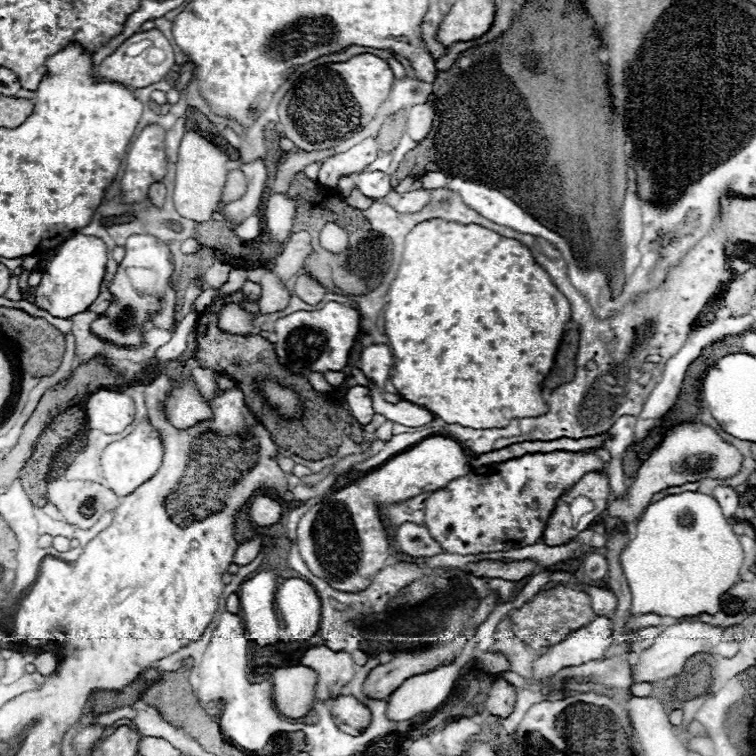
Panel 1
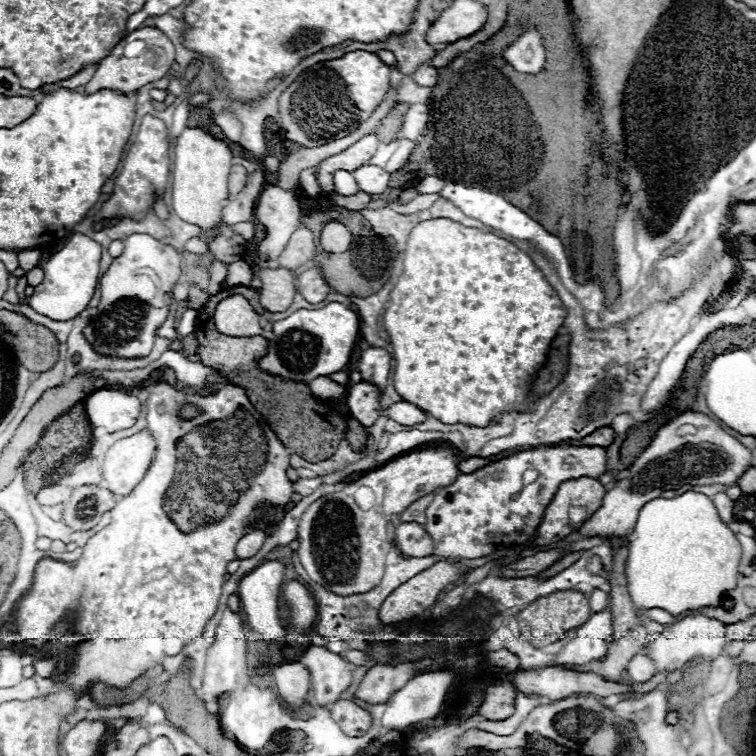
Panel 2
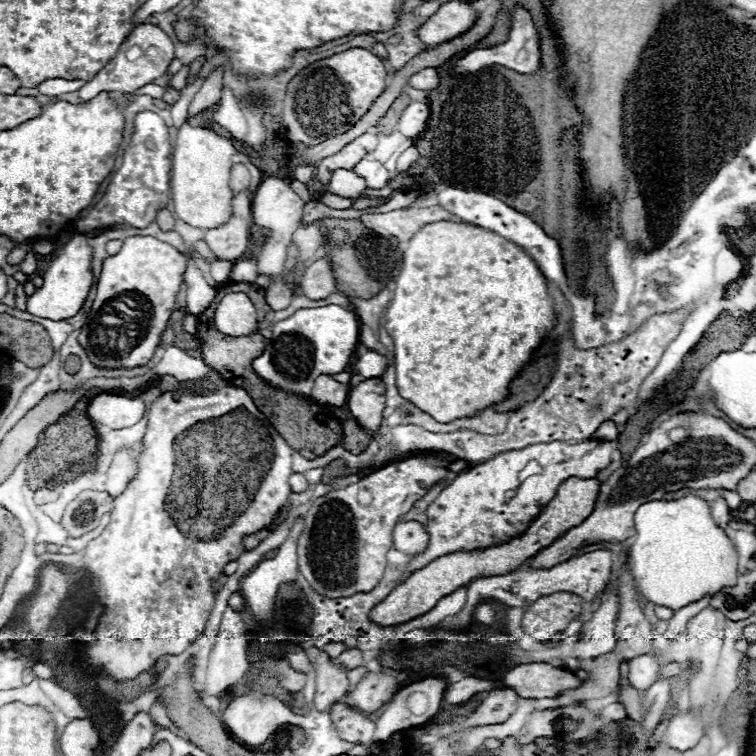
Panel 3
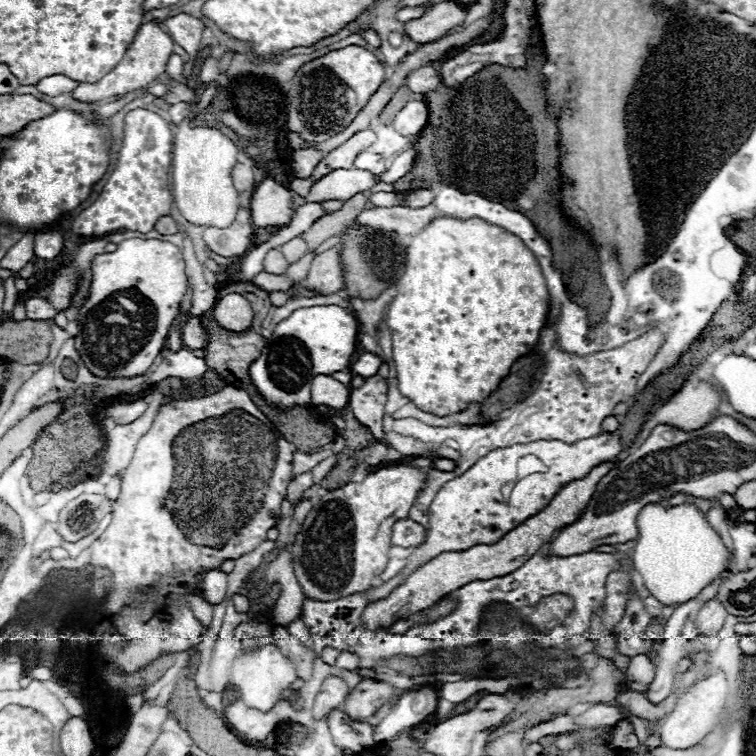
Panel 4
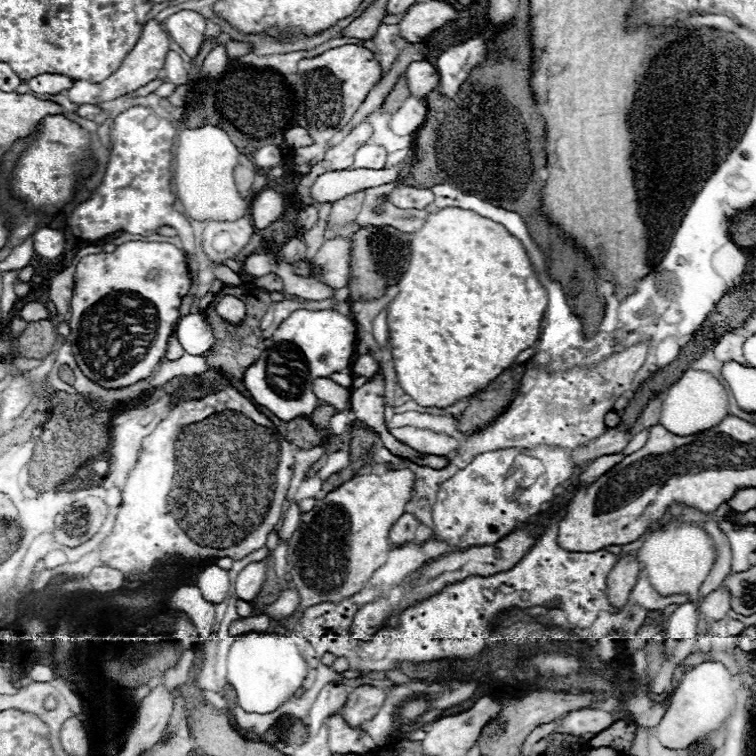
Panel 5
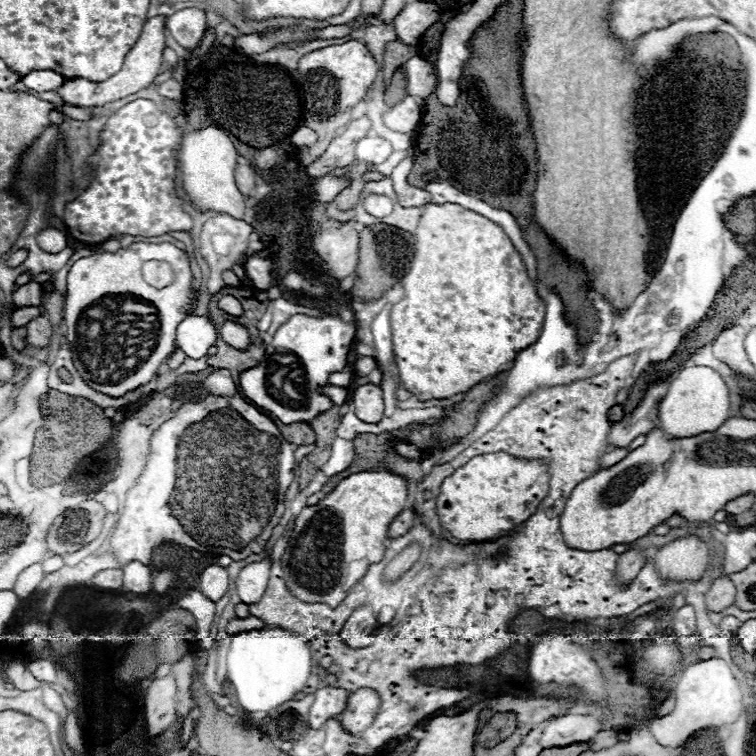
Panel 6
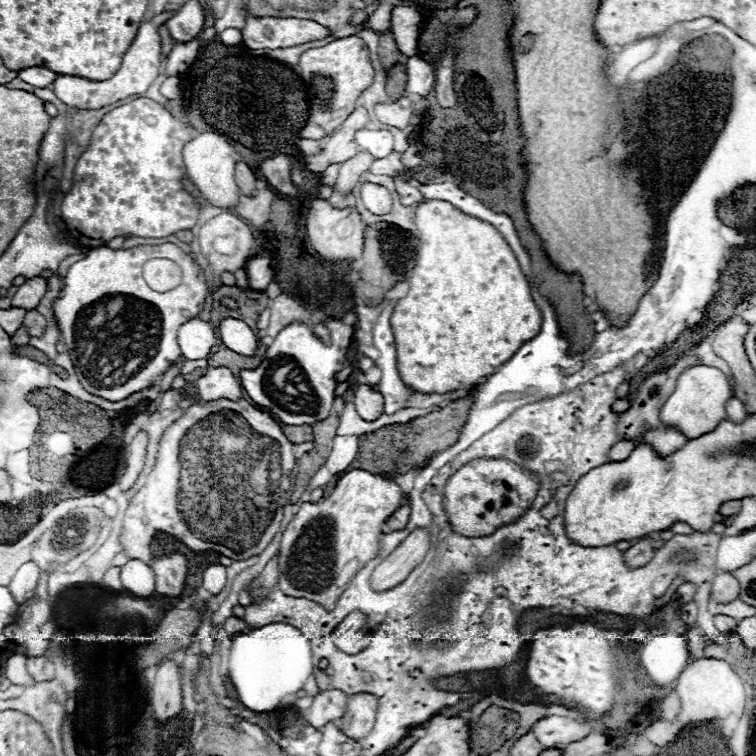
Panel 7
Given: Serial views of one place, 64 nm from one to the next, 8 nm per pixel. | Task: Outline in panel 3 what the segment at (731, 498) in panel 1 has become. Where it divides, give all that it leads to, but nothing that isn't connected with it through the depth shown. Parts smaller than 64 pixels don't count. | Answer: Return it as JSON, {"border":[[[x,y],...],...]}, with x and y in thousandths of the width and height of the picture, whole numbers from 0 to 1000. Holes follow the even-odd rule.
{"border":[[[950,659],[950,661],[942,667],[939,680],[944,683],[944,690],[947,690],[952,698],[960,698],[960,693],[966,690],[966,672],[960,669],[958,659]]]}

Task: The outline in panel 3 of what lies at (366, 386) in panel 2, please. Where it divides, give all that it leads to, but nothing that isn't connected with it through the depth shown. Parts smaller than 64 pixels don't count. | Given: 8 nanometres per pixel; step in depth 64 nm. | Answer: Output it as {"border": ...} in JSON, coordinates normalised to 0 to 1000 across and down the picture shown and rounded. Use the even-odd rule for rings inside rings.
{"border":[[[489,500],[468,511],[460,521],[460,540],[476,563],[497,571],[505,561],[511,511],[503,500]]]}

